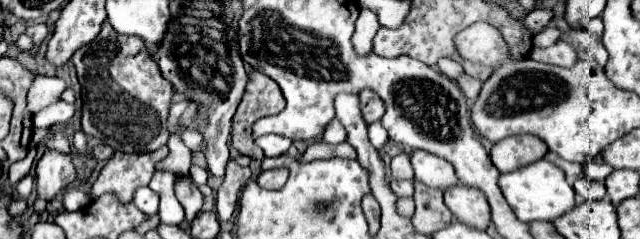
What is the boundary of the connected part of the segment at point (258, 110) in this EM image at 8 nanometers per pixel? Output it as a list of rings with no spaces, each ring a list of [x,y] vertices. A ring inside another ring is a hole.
[[[251,72],[249,86],[233,118],[231,140],[235,150],[239,150],[249,158],[263,160],[263,150],[255,150],[255,142],[251,138],[251,126],[255,120],[263,116],[279,114],[283,108],[285,108],[285,98],[281,94],[281,88],[269,76],[261,72]]]

